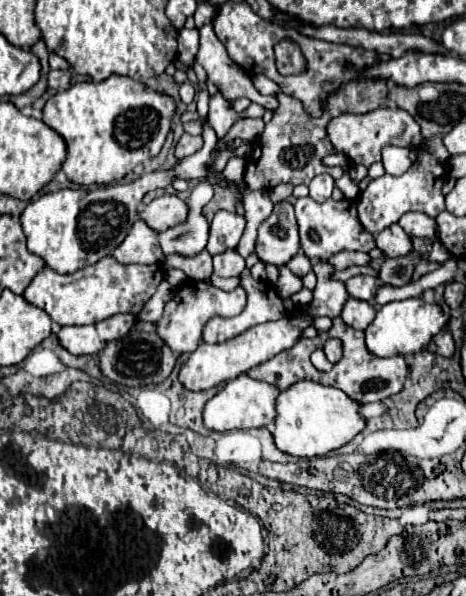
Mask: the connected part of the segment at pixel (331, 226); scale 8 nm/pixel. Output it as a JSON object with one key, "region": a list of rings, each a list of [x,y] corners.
{"region":[[[300,197],[294,203],[296,209],[296,219],[298,219],[298,227],[300,227],[300,243],[302,243],[302,251],[308,259],[316,261],[316,259],[328,259],[340,251],[370,251],[376,247],[374,243],[374,235],[370,235],[368,231],[360,229],[360,219],[358,219],[358,211],[356,205],[348,199],[342,201],[334,201],[328,199],[324,203],[316,203],[310,197]]]}

